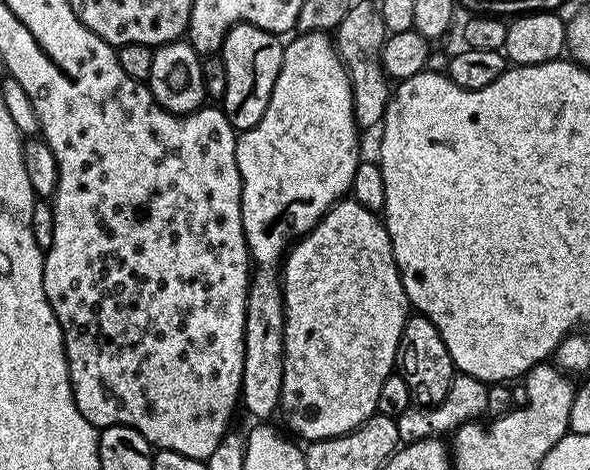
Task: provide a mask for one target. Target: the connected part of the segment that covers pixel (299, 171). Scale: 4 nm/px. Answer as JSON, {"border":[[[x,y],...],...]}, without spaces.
{"border":[[[298,33],[295,41],[286,41],[282,51],[280,63],[280,75],[276,75],[276,87],[272,87],[272,99],[268,103],[268,111],[260,119],[255,129],[243,129],[238,133],[236,143],[236,167],[240,167],[240,179],[242,180],[242,222],[244,223],[244,235],[246,246],[250,248],[250,260],[256,266],[250,278],[250,290],[246,296],[246,334],[244,335],[244,379],[242,380],[242,396],[240,405],[243,410],[247,409],[254,419],[270,419],[275,412],[279,412],[282,404],[282,384],[284,383],[284,327],[286,326],[286,308],[282,298],[282,282],[280,280],[280,262],[284,254],[293,246],[294,242],[305,237],[311,229],[315,229],[322,222],[325,213],[337,205],[350,193],[352,178],[356,176],[356,167],[360,160],[358,154],[358,136],[360,130],[354,118],[354,100],[352,99],[352,87],[350,76],[346,74],[346,64],[338,53],[337,44],[332,40],[330,33]]]}

